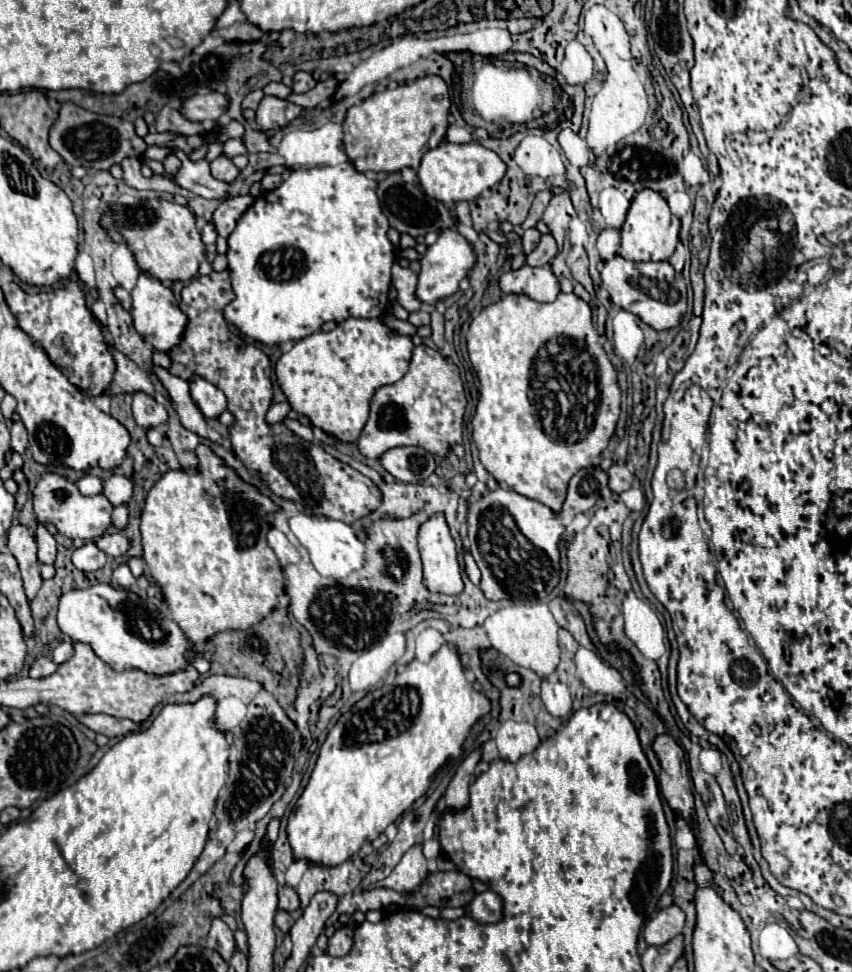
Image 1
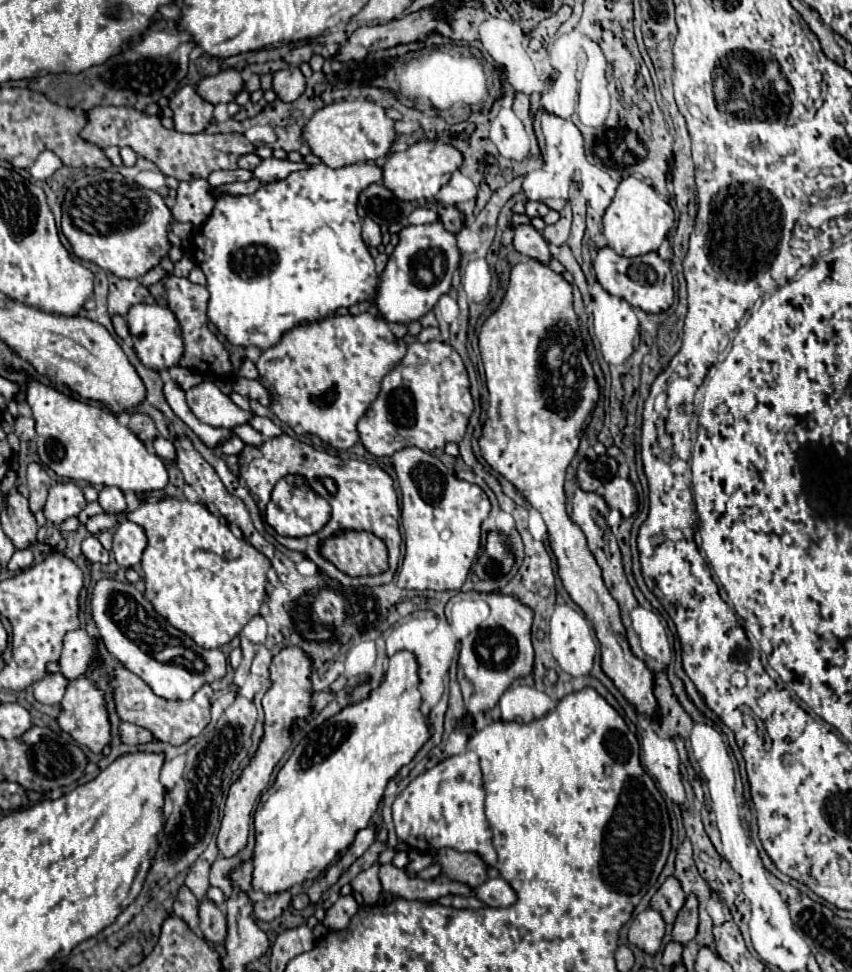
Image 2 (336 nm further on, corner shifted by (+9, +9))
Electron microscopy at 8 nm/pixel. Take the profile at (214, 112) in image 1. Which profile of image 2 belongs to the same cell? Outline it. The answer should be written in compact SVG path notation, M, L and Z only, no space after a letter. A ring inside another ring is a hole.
M236 69L220 71L214 77L206 77L196 87L198 95L214 105L234 101L242 89L244 89L244 79L242 79L242 73Z

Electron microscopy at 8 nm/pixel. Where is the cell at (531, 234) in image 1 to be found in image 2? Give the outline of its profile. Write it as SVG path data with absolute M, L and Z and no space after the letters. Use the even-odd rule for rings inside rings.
M528 201L526 203L526 215L528 217L544 217L548 213L548 207L542 201Z

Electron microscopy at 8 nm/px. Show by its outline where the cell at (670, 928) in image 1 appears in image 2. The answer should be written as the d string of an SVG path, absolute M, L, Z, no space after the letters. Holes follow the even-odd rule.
M646 909L632 919L628 941L634 943L648 955L656 955L666 933L666 923L662 915L654 909Z

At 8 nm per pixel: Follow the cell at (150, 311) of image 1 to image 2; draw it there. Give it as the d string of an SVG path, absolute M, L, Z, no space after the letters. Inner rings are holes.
M140 303L134 305L128 315L128 329L134 341L134 351L138 355L138 359L154 371L162 371L162 369L170 369L176 367L182 353L184 353L184 343L182 343L182 331L180 325L176 323L176 317L172 315L172 311L160 303Z

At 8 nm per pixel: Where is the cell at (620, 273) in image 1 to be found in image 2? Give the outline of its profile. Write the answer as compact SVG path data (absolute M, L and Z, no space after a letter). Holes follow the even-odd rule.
M604 247L598 251L594 259L594 271L598 277L598 283L610 293L620 299L626 299L632 307L640 307L646 313L664 313L674 299L672 291L672 275L670 265L658 257L658 253L646 253L640 257L622 257L616 255L610 247Z

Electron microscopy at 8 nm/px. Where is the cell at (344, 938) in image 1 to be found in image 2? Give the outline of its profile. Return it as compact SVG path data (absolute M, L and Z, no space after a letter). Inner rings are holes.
M340 895L340 899L326 911L326 919L322 921L330 931L338 931L344 929L350 919L356 915L356 911L360 909L360 905L356 903L354 895Z

